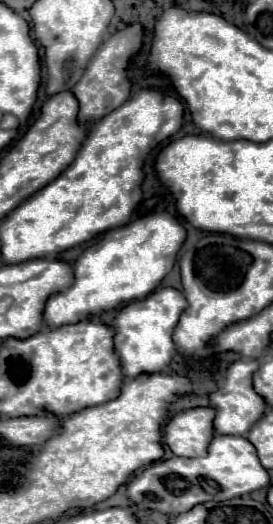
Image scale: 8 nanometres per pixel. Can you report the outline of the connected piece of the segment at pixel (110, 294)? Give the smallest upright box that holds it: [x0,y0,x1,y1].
[44,212,186,328]

